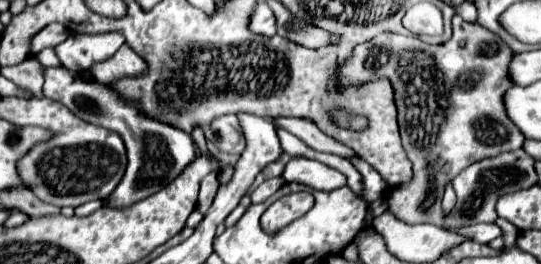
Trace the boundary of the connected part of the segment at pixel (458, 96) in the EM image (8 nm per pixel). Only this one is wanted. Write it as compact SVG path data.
M460 16L452 18L452 39L442 45L428 45L418 37L406 37L396 33L380 33L372 41L356 45L348 63L338 69L336 85L346 87L362 87L366 83L374 83L386 77L394 89L394 103L398 109L398 125L402 135L402 145L412 161L414 177L406 187L398 187L388 195L390 211L402 219L404 223L434 223L434 225L468 225L470 221L456 221L452 217L444 217L440 209L440 201L448 179L454 179L462 167L486 157L494 157L502 151L518 149L524 141L524 135L506 119L502 107L502 95L508 87L512 87L508 79L508 63L510 63L510 47L502 43L496 35L490 35L478 23L466 23Z

